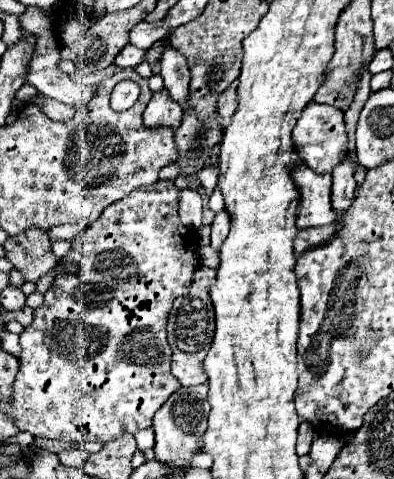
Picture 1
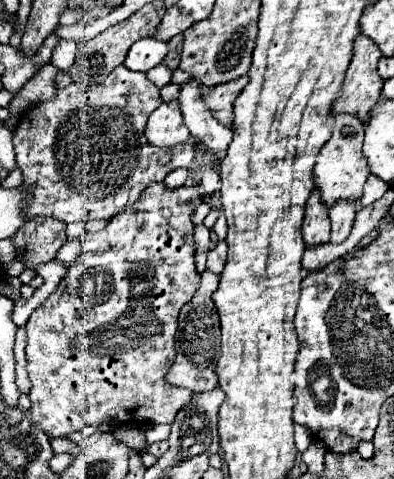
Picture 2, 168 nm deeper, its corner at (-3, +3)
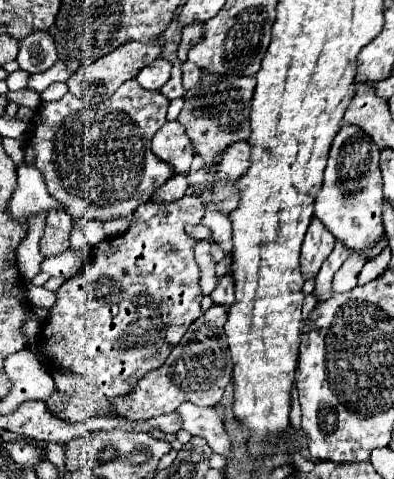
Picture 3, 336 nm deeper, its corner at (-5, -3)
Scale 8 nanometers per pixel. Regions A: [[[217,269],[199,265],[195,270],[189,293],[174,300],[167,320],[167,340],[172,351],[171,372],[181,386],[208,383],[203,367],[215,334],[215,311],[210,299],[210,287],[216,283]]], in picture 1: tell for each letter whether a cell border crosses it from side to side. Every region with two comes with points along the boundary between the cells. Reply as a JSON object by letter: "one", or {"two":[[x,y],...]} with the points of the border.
{"A":"one"}

